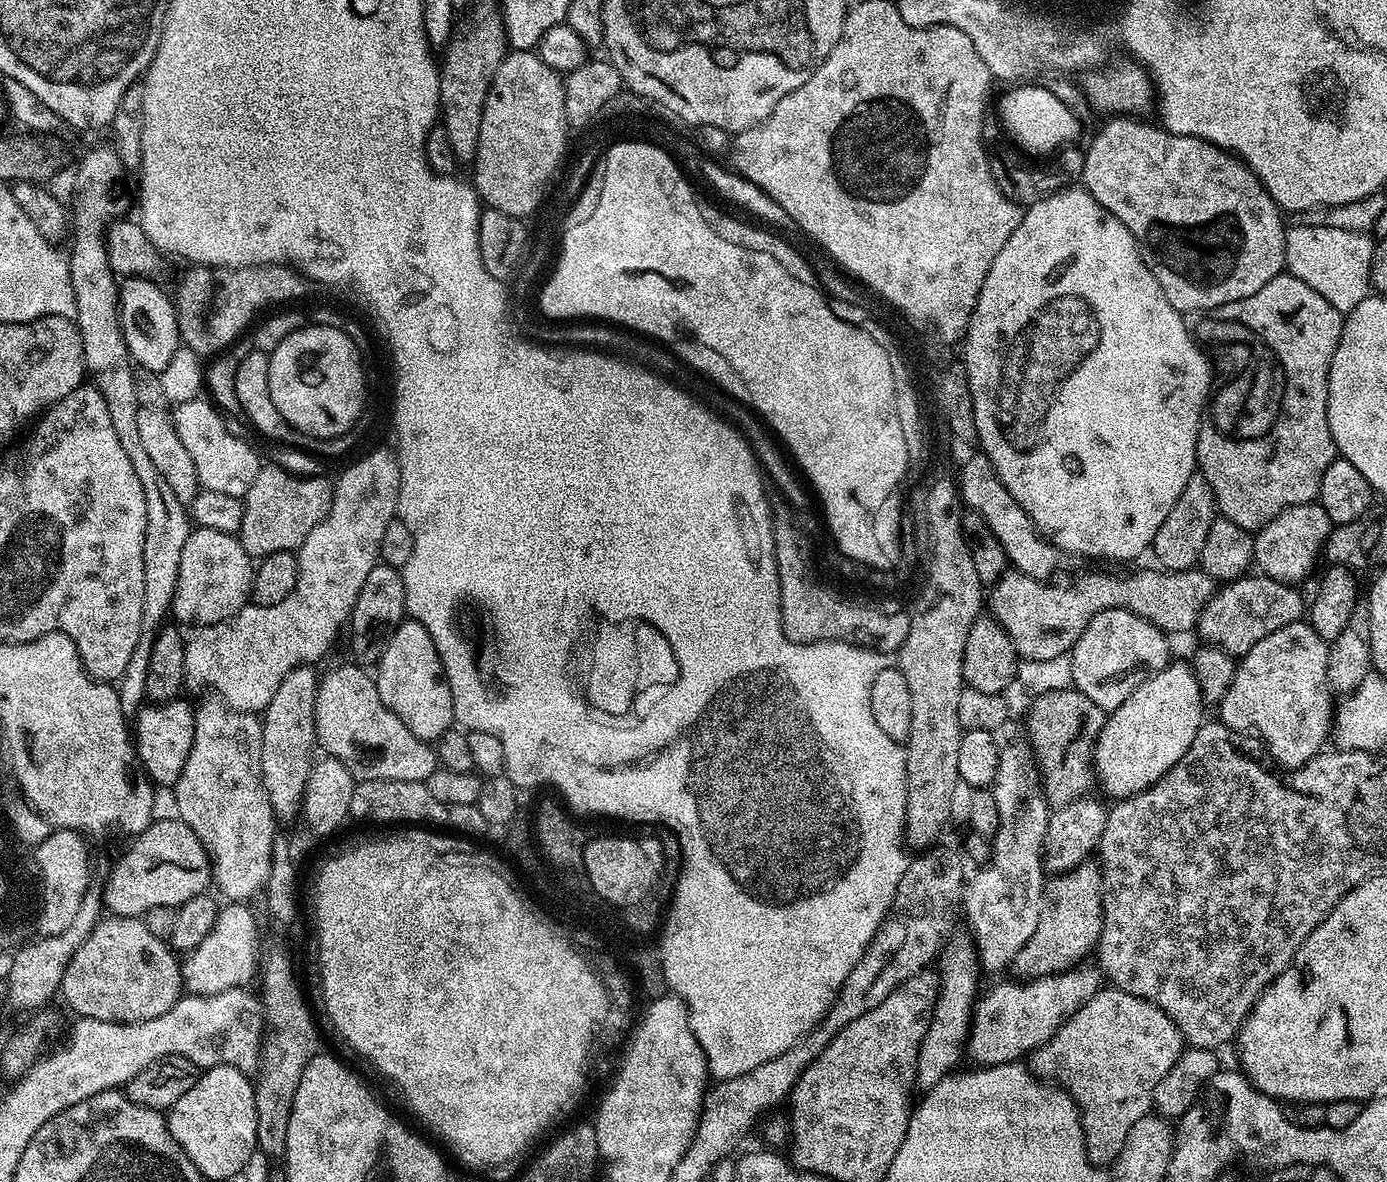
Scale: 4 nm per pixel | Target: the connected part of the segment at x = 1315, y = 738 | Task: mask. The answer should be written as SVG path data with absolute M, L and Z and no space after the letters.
M1298 619L1290 626L1282 626L1282 630L1274 630L1274 634L1266 634L1266 638L1262 638L1262 642L1258 642L1258 646L1250 646L1250 650L1245 656L1239 657L1236 665L1236 673L1234 674L1234 682L1230 682L1230 690L1226 690L1226 694L1222 697L1218 705L1219 723L1225 724L1233 733L1239 732L1257 732L1264 739L1264 744L1268 747L1268 752L1280 764L1285 764L1288 768L1300 768L1303 764L1308 764L1317 759L1321 755L1324 743L1329 743L1332 725L1334 723L1334 693L1328 682L1328 649L1329 641L1323 640L1319 634L1312 629L1311 623Z

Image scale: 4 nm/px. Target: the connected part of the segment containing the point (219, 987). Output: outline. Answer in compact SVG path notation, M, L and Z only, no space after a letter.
M228 902L219 909L218 915L216 917L216 921L214 922L214 926L210 930L210 934L206 934L206 938L202 938L202 942L198 944L194 951L187 953L183 957L182 963L180 965L180 978L183 984L183 987L187 989L191 995L194 996L209 996L210 994L222 994L222 990L230 990L231 988L242 988L245 987L249 982L248 979L253 979L254 973L258 968L258 952L256 956L256 916L254 913L248 909L249 905L244 902Z

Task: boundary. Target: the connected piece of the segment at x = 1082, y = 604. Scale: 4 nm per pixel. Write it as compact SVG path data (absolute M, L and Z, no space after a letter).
M1199 567L1187 568L1184 572L1152 568L1128 572L1125 576L1115 576L1112 572L1084 572L1073 584L1035 580L1021 572L1008 570L991 585L990 615L1006 629L1010 642L1016 647L1017 657L1024 660L1069 655L1094 614L1103 608L1130 610L1166 634L1188 632L1191 628L1193 631L1200 623L1202 610L1217 590L1217 581Z

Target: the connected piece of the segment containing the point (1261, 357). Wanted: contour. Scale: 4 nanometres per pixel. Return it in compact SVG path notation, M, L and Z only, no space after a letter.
M1287 274L1270 278L1270 282L1266 282L1262 290L1250 294L1250 298L1242 298L1238 302L1226 302L1222 306L1191 317L1190 328L1197 341L1213 357L1216 355L1218 359L1224 360L1229 374L1236 376L1233 380L1226 381L1220 389L1219 387L1215 389L1206 408L1206 418L1200 421L1200 433L1196 443L1196 467L1204 475L1206 482L1210 482L1210 490L1214 490L1216 511L1230 522L1234 522L1234 526L1242 526L1247 532L1255 534L1265 528L1278 514L1282 514L1282 510L1299 504L1311 504L1319 497L1322 474L1326 474L1326 466L1330 466L1330 462L1338 458L1336 443L1330 434L1328 421L1328 379L1330 378L1330 362L1334 358L1334 350L1338 350L1338 338L1342 338L1343 325L1342 313L1334 306L1330 306L1330 302L1326 302L1326 298L1318 294L1318 290L1310 290L1306 282Z

